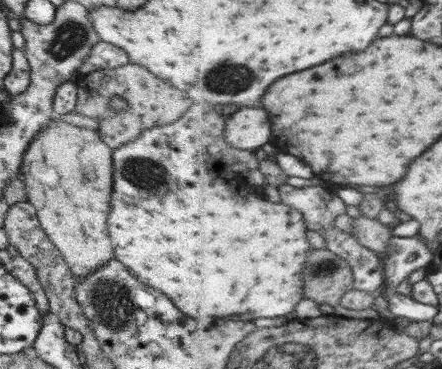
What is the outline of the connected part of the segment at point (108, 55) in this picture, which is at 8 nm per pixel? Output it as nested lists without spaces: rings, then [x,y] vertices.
[[[104,41],[96,42],[91,51],[86,55],[79,75],[90,74],[97,70],[116,69],[129,63],[129,57],[123,49]]]

